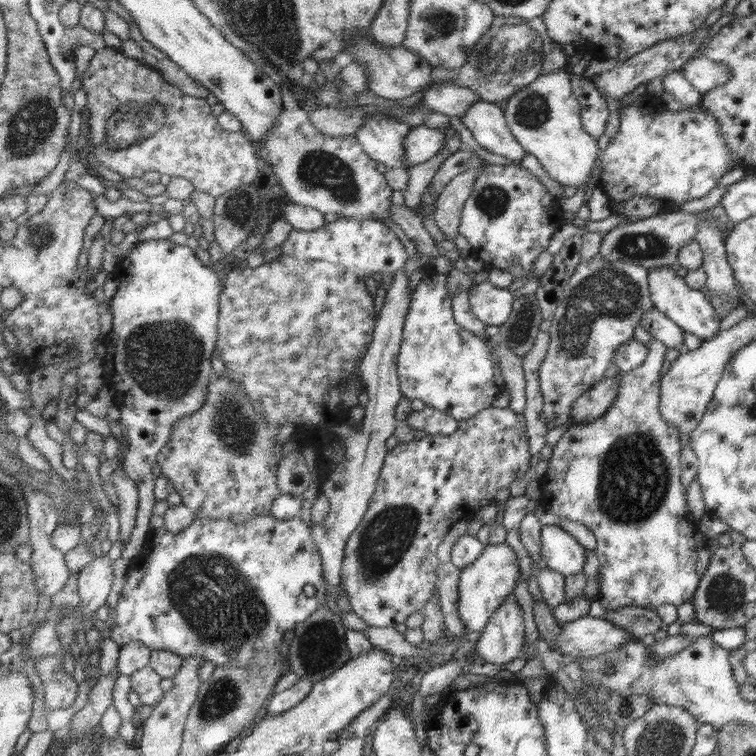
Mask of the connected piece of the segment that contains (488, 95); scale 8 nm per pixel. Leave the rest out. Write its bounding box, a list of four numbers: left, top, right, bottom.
[433,16,553,103]

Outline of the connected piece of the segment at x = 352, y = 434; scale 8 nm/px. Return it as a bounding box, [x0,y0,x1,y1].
[311,268,414,602]

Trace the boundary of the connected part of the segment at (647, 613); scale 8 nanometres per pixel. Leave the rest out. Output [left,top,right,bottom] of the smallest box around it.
[604,606,664,640]

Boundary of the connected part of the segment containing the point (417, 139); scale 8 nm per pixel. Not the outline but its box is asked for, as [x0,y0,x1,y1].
[405,125,447,164]

